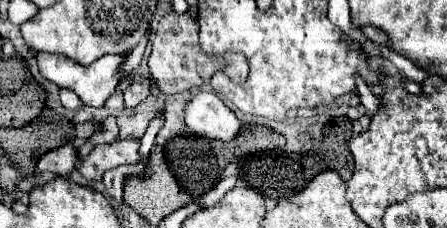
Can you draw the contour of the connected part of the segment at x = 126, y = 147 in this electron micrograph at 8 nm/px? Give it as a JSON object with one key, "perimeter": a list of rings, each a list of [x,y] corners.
{"perimeter":[[[128,136],[126,140],[116,140],[112,144],[98,144],[94,146],[94,150],[86,156],[84,162],[80,162],[80,174],[88,180],[100,180],[102,174],[110,168],[118,168],[122,164],[138,164],[142,160],[140,156],[140,138],[134,138],[134,136]]]}

